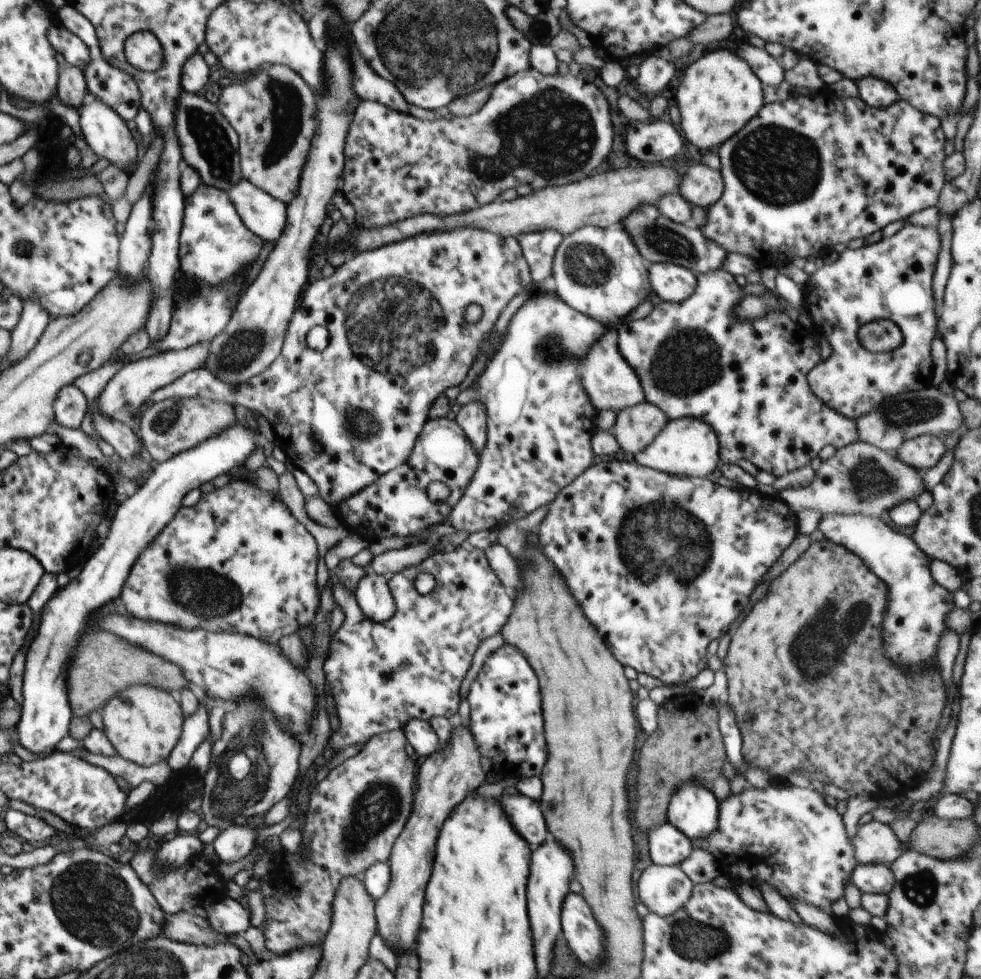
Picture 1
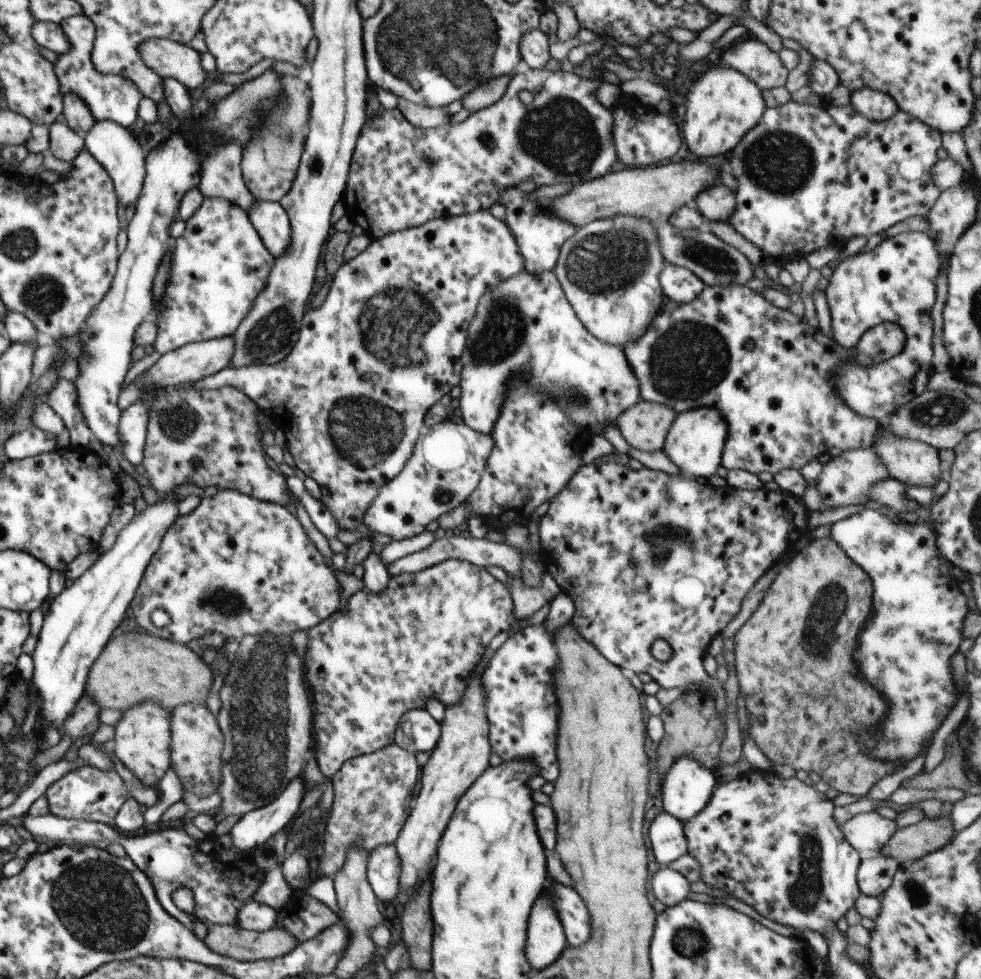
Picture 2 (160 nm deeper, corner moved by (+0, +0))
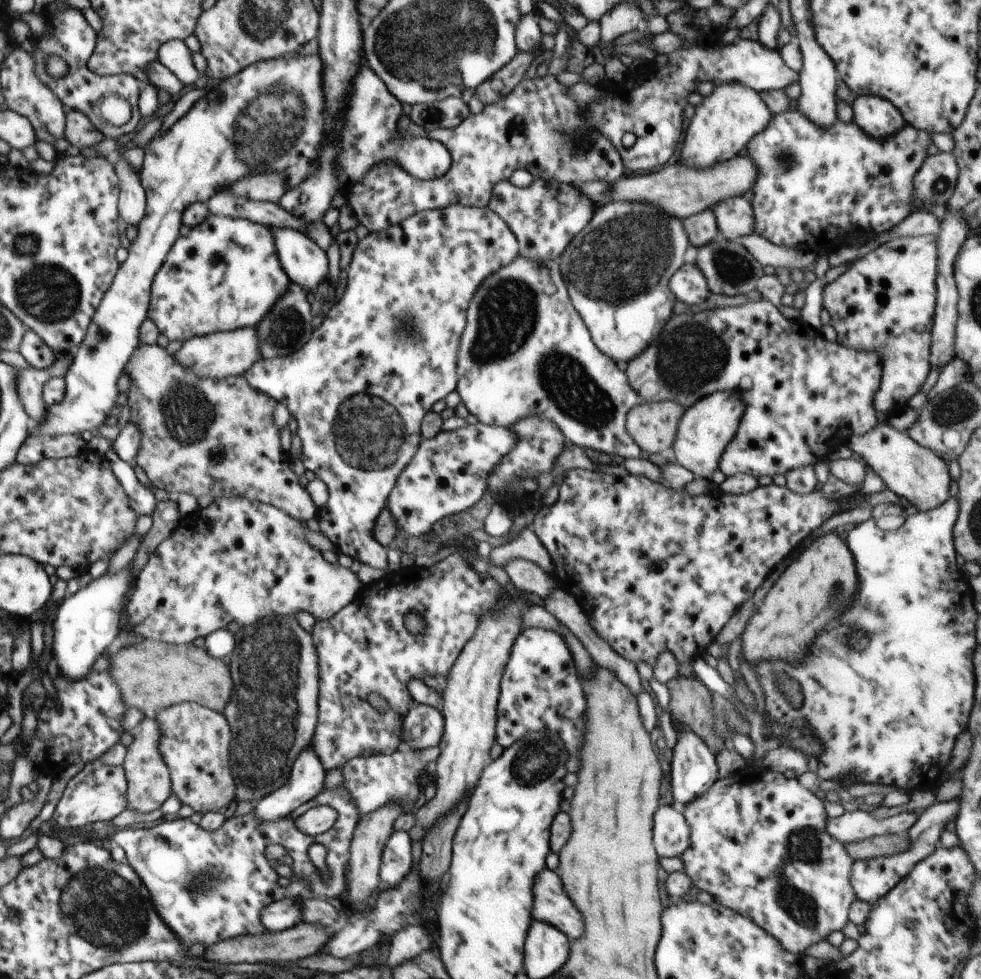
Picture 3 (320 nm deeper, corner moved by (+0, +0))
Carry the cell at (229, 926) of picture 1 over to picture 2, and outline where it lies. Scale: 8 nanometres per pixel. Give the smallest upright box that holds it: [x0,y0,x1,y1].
[238,899,279,932]

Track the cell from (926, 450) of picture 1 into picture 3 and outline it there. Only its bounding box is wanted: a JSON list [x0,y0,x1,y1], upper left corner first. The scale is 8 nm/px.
[848,420,951,513]

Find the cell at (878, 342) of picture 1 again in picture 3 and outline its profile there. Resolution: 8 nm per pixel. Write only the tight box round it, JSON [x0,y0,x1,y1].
[623,299,881,479]

